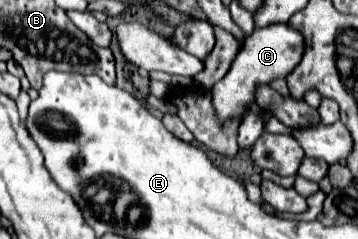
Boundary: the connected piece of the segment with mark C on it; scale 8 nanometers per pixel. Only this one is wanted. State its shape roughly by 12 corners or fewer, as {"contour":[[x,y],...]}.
{"contour":[[286,24],[256,28],[214,84],[220,120],[242,116],[258,84],[286,78],[304,36]]}

